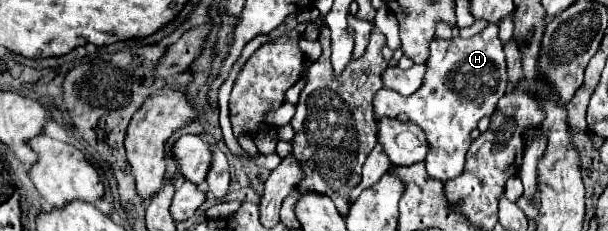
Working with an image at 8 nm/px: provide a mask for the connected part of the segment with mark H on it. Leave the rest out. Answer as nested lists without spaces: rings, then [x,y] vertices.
[[[493,24],[472,38],[456,36],[444,40],[436,36],[434,42],[430,42],[426,78],[416,94],[400,96],[394,90],[380,88],[374,98],[374,112],[376,118],[396,118],[398,114],[406,114],[410,122],[418,124],[428,140],[428,154],[424,160],[428,174],[440,182],[448,182],[464,170],[464,156],[470,148],[470,132],[476,128],[480,118],[494,114],[496,104],[506,90],[506,58],[502,52],[499,27]]]

